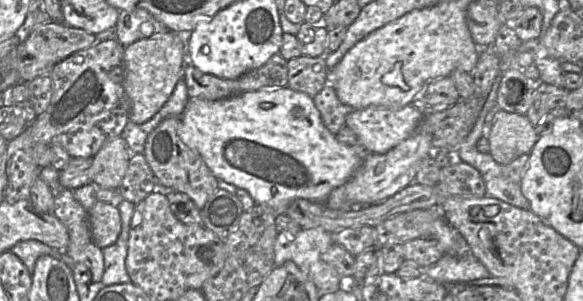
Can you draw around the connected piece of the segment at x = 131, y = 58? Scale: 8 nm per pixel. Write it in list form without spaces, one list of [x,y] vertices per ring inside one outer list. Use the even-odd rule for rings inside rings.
[[[167,31],[133,42],[124,49],[124,90],[129,103],[129,121],[142,124],[150,120],[168,101],[176,83],[183,78],[186,43],[191,32]]]

